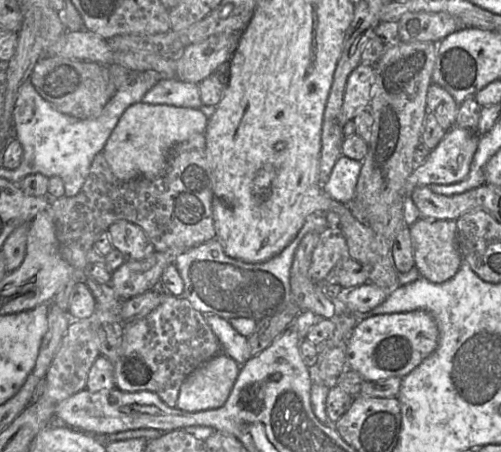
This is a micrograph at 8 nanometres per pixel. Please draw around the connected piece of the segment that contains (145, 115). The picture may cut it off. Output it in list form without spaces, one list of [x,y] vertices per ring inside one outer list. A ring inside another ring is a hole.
[[[135,103],[120,117],[102,153],[114,176],[120,180],[155,179],[165,170],[173,147],[196,133],[204,133],[208,120],[201,111],[193,108]]]

